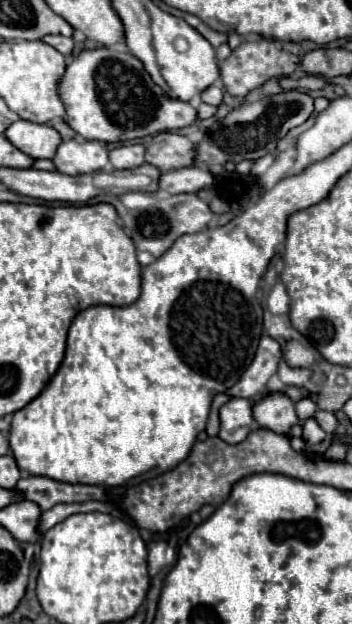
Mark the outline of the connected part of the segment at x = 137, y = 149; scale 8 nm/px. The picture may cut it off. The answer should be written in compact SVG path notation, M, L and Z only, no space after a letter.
M141 143L121 145L109 151L109 161L115 169L135 169L145 163L143 155L145 155L145 147Z

